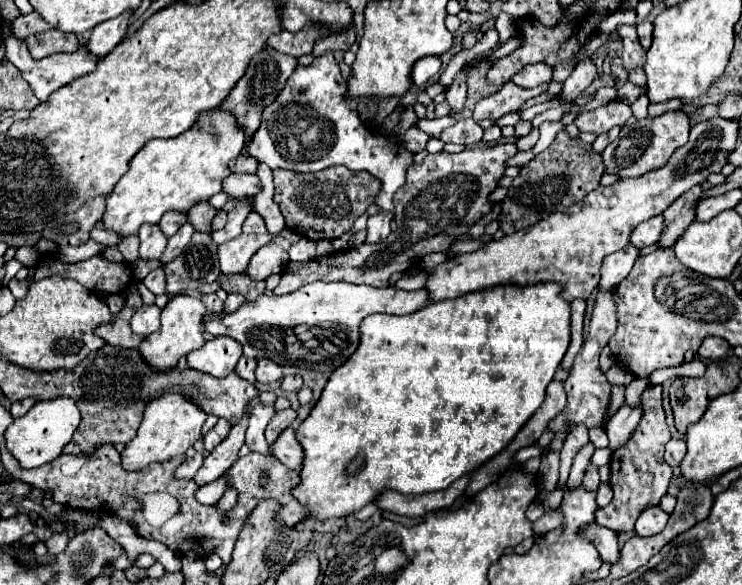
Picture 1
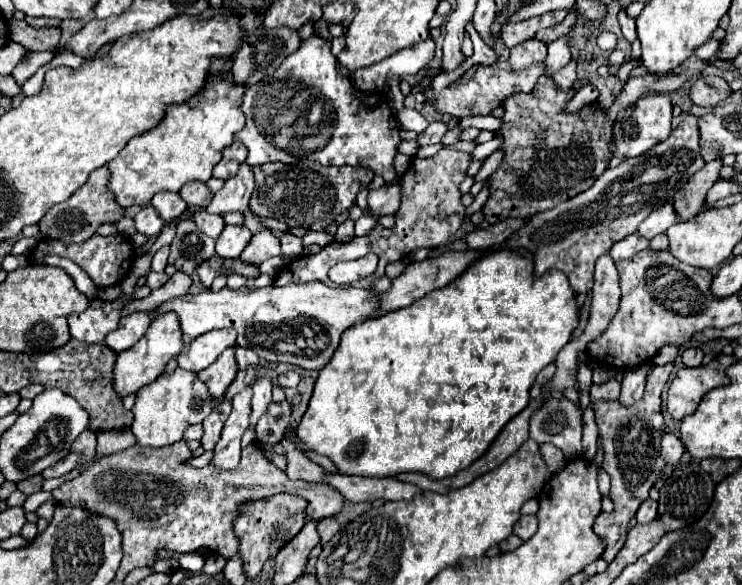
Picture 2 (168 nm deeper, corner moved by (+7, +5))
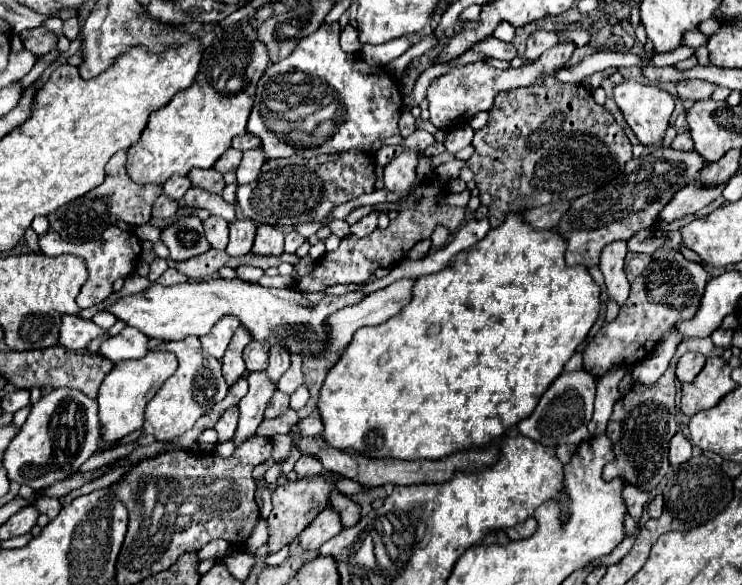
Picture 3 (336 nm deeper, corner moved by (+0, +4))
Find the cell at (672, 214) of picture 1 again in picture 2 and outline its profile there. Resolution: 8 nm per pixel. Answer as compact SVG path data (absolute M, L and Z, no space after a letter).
M722 160L706 162L704 168L692 174L690 180L674 194L674 208L680 220L690 220L698 214L698 210L706 202L708 190L720 178L720 168L722 168Z

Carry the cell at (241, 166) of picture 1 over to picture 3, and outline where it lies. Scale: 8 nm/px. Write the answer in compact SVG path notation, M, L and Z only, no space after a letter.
M245 133L245 135L241 135L241 137L235 137L235 141L233 141L233 149L237 149L237 151L249 151L249 149L257 149L261 145L261 139L259 137L255 137L255 135L251 135L251 133Z

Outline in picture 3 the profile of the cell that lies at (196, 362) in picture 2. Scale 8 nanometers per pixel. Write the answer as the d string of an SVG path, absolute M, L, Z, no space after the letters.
M223 317L215 329L211 329L209 335L203 335L201 337L201 345L203 345L203 351L215 359L221 359L233 333L237 331L239 327L239 319L237 317Z

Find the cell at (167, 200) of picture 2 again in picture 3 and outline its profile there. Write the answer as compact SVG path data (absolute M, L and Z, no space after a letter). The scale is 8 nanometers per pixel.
M173 175L165 185L163 185L163 195L175 199L175 201L183 201L183 195L187 193L187 189L191 187L189 177L181 177L181 175Z

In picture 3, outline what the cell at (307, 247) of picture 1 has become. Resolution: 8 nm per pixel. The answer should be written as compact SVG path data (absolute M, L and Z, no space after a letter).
M289 231L287 235L285 235L285 251L289 251L289 253L295 253L301 245L303 245L303 237L299 235L299 233L295 233L295 231Z

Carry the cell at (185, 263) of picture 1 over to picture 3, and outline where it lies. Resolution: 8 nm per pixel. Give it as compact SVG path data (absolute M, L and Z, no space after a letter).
M185 217L179 225L169 225L161 233L163 243L171 251L173 261L187 261L211 249L211 243L205 239L203 225L199 217Z

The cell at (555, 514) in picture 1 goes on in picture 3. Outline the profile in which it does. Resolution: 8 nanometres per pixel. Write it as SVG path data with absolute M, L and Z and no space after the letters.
M529 517L525 523L519 523L519 525L515 525L515 527L509 527L509 529L507 529L507 535L509 535L513 541L517 541L517 539L527 539L527 537L531 537L535 531L537 531L537 519L535 519L535 517Z

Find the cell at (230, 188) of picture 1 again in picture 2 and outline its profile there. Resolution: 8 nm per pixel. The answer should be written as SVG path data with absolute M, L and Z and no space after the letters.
M222 158L216 166L214 166L214 176L220 180L228 180L228 176L232 176L232 172L236 172L238 162L236 160L226 160Z

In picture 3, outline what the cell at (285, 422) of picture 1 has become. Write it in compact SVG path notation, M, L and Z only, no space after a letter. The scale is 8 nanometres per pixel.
M277 391L277 393L271 397L271 401L267 403L265 419L275 419L275 417L279 417L283 411L287 411L287 409L289 409L289 395Z

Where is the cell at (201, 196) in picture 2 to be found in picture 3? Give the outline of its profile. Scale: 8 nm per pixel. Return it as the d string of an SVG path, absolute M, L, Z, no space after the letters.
M193 169L189 173L189 179L191 179L193 187L207 189L209 193L215 193L215 195L221 195L225 189L225 181L223 181L221 173L215 169Z

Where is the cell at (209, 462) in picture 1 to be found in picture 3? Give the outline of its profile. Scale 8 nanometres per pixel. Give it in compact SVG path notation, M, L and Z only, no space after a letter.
M263 371L249 373L247 381L249 381L249 393L239 401L241 415L239 415L237 431L233 435L235 447L243 445L243 441L247 441L247 437L255 435L255 429L263 421L265 405L271 399L271 395L275 393L275 385L267 379L267 375Z

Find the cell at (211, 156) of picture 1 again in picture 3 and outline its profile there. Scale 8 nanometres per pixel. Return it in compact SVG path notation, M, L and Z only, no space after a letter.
M249 21L227 25L223 35L207 47L193 85L179 91L163 109L151 113L141 139L127 151L125 167L131 181L163 185L175 173L187 175L195 167L211 169L231 147L231 139L247 133L245 125L253 107L255 85L267 63L267 49L255 41L255 29Z

